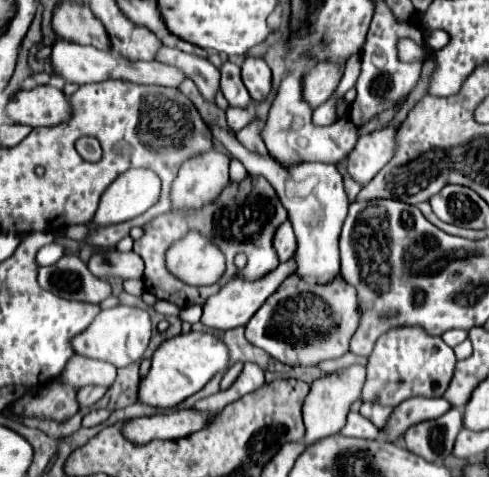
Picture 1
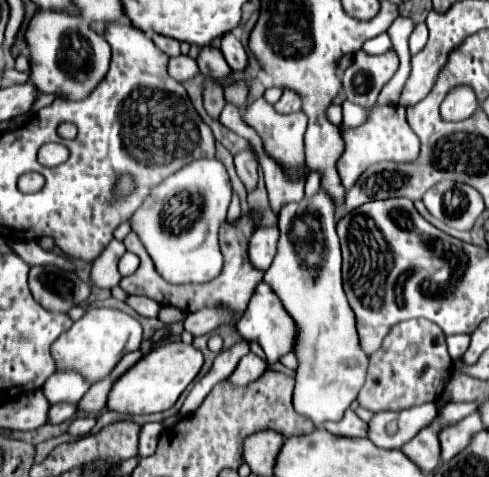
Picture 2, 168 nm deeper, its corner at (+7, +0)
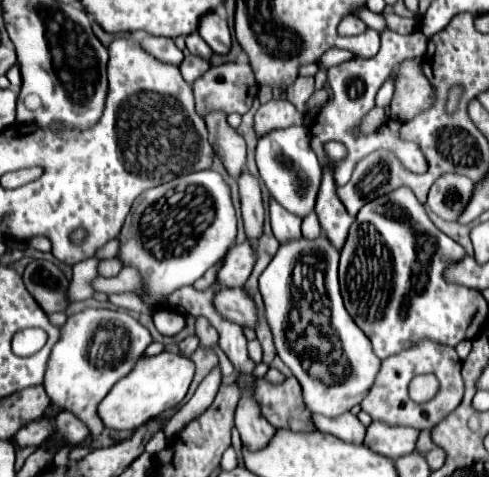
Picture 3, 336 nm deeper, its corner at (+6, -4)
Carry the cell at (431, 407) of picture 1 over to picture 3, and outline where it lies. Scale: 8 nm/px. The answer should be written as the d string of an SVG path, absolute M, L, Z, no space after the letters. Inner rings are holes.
M373 421L367 427L365 445L375 453L381 453L389 459L397 459L415 449L417 437L419 437L419 429L415 427L387 425L383 421Z

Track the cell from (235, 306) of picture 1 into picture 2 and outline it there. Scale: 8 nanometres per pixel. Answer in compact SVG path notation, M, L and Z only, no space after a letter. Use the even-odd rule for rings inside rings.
M206 307L206 309L200 309L196 313L188 313L188 317L184 321L184 329L188 333L192 333L192 337L200 337L200 335L210 333L218 325L230 323L230 319L232 319L232 313L228 313L226 309Z

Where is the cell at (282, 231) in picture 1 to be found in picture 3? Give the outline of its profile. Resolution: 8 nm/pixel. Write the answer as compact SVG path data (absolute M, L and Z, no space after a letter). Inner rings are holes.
M247 239L241 245L235 245L229 249L221 271L217 273L217 279L225 287L243 287L255 267L255 263L257 263L257 251L251 245L251 241Z

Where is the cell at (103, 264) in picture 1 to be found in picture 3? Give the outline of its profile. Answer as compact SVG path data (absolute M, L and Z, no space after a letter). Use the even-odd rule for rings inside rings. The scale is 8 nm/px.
M117 257L105 259L99 263L99 273L103 277L115 277L121 271L121 261Z

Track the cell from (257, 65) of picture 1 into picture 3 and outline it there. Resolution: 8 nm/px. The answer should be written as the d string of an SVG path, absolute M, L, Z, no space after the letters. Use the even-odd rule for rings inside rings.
M209 13L197 33L217 55L227 55L231 51L231 31L221 13Z

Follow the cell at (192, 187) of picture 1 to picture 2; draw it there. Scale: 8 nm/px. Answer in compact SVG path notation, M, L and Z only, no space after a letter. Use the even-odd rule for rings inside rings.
M198 159L156 185L132 215L130 225L168 283L206 283L222 271L218 231L230 201L232 185L226 167L218 159Z

